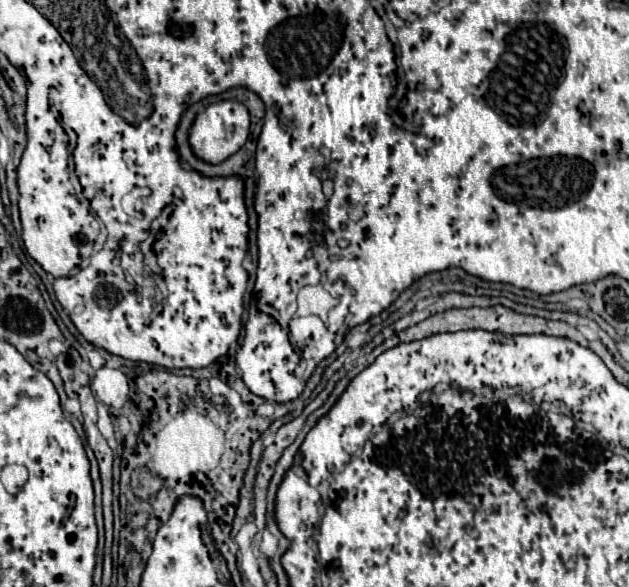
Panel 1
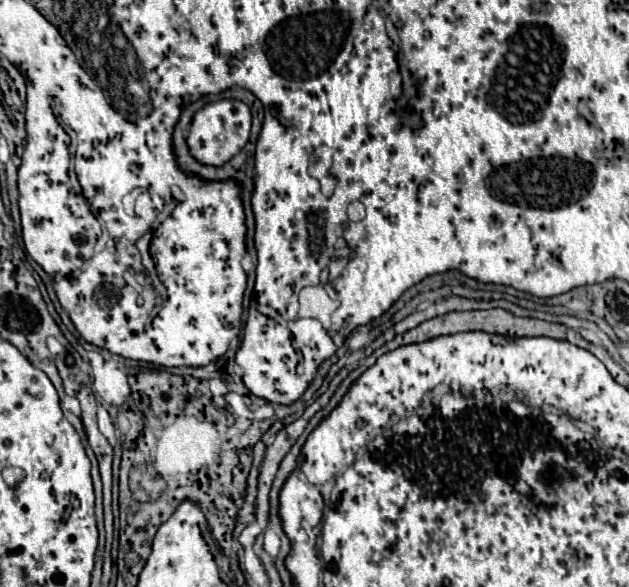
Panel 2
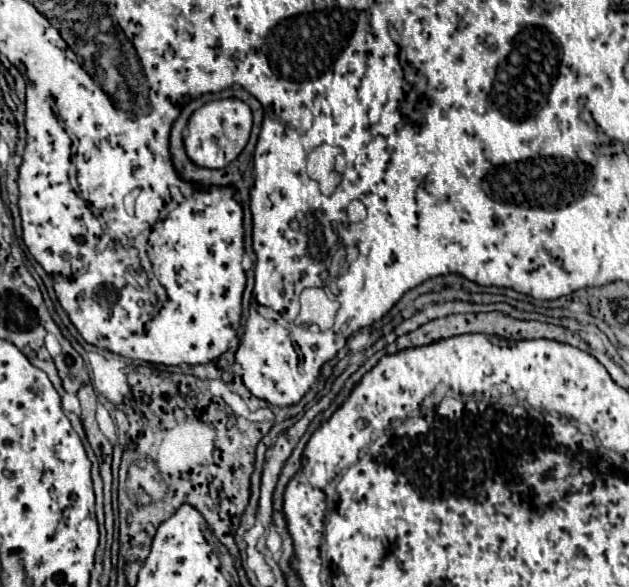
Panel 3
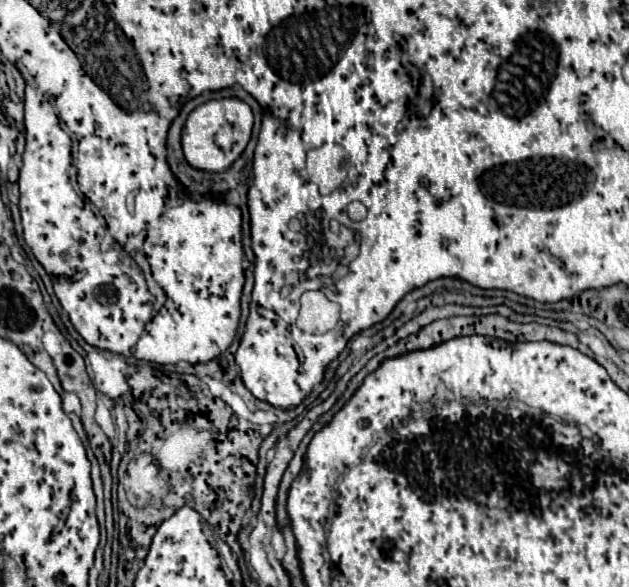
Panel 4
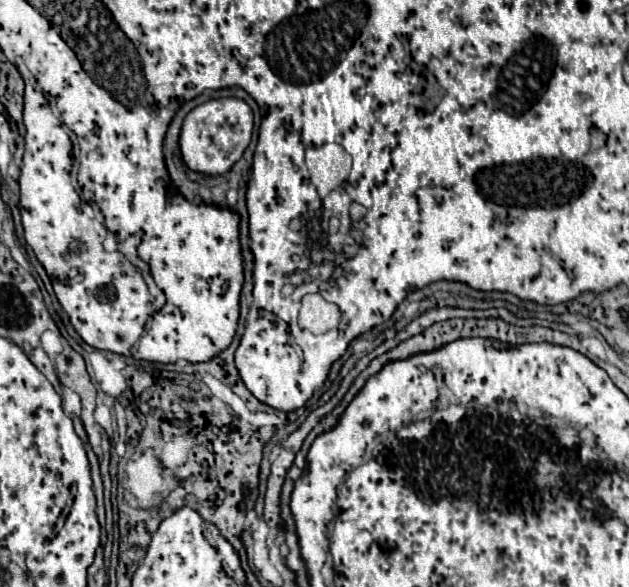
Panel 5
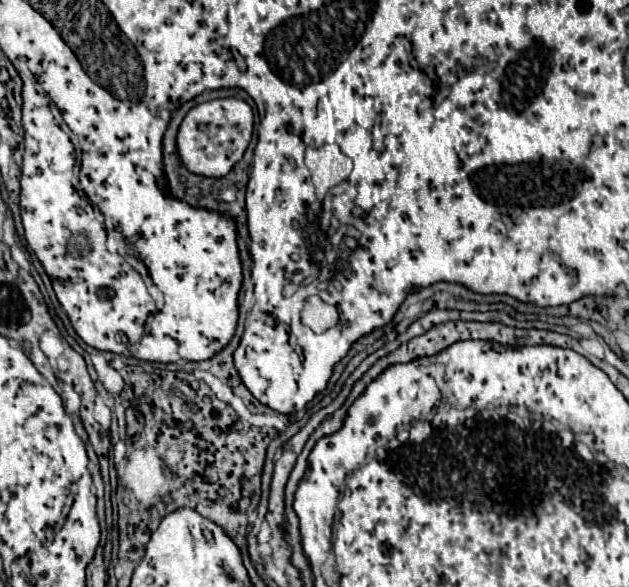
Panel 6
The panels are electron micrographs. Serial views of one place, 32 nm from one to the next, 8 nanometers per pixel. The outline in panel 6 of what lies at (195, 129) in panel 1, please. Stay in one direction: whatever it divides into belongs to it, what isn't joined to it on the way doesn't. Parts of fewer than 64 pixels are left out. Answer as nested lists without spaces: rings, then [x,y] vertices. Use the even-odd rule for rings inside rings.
[[[220,98],[194,106],[180,124],[178,132],[178,152],[184,166],[202,176],[220,178],[226,176],[232,166],[242,158],[246,146],[250,144],[254,128],[252,108],[238,98]]]

